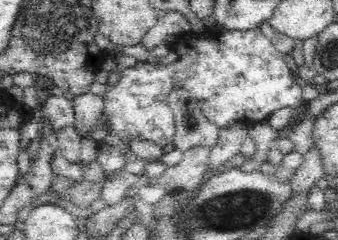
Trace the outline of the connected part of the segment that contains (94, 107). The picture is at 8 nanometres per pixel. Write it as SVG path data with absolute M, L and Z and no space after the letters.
M88 91L86 94L75 96L72 106L75 112L74 128L82 138L90 138L102 114L104 99Z

